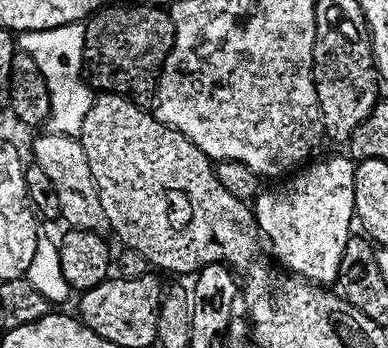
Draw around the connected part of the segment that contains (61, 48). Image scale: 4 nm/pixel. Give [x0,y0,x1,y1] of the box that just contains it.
[18,22,93,136]

